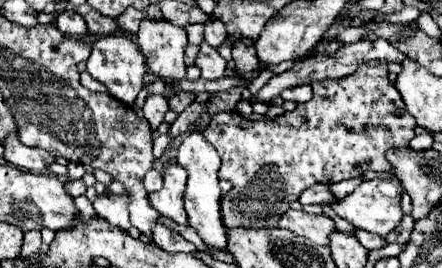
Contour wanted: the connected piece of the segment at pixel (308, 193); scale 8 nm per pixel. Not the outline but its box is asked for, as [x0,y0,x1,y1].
[300,185,334,205]

